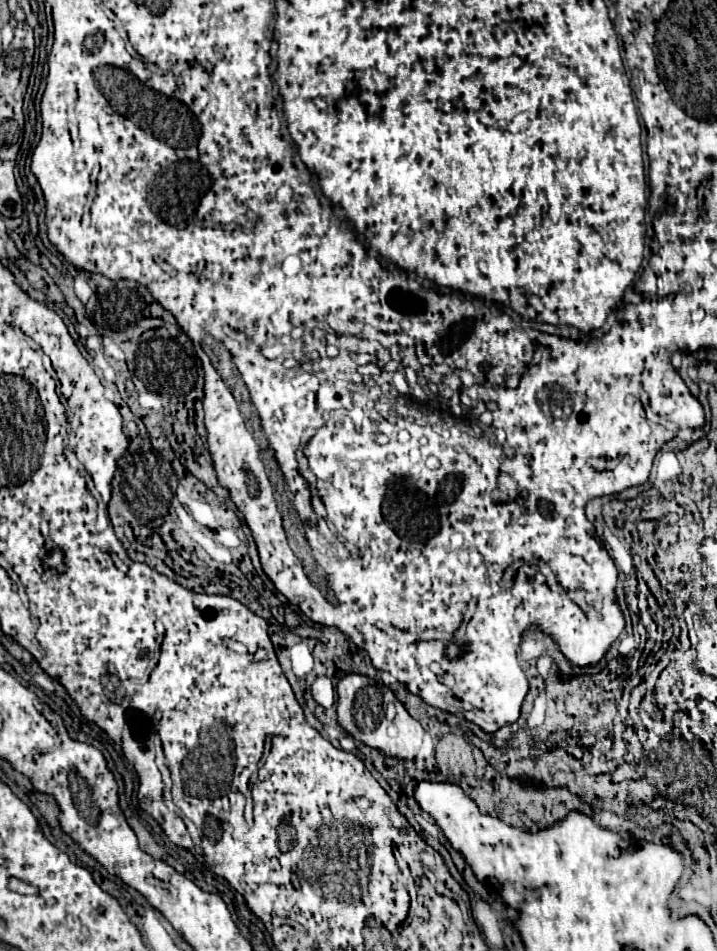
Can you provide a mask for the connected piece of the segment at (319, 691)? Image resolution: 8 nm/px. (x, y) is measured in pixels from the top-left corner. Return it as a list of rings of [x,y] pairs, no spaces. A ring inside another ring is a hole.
[[[317,677],[315,683],[313,683],[313,687],[311,687],[311,693],[313,693],[313,699],[321,707],[325,707],[325,709],[333,707],[333,703],[335,703],[335,691],[333,691],[333,685],[331,685],[331,681],[327,677]]]

